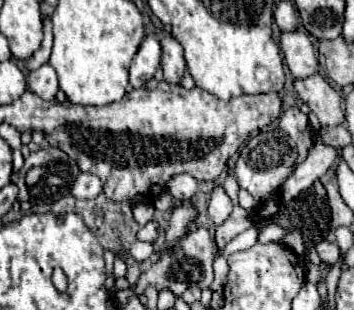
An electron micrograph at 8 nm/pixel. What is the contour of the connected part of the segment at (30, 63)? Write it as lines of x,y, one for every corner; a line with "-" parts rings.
45,20
43,22
43,32
45,32
45,38
41,42
41,48
25,60
25,66
27,70
37,70
39,66
43,66
47,60
49,60
49,54
51,54
51,42
53,42
53,36
51,36
51,22

